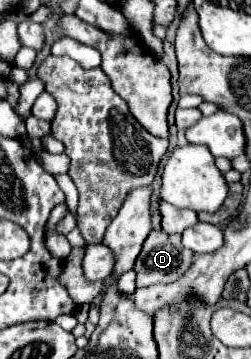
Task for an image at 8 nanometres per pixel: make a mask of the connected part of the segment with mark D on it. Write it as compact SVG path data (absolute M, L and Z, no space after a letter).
M151 231L141 255L135 263L137 287L149 287L155 283L173 283L193 263L193 251L185 249L179 235L165 231Z

